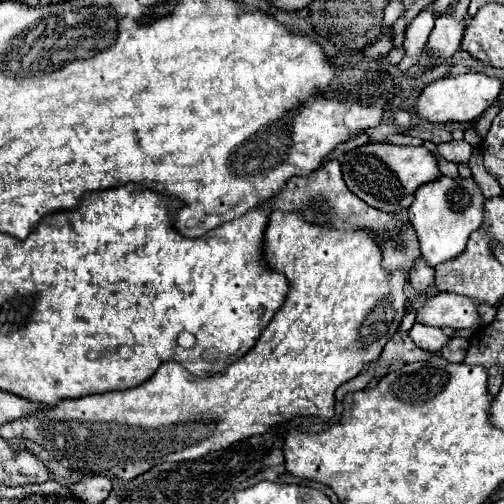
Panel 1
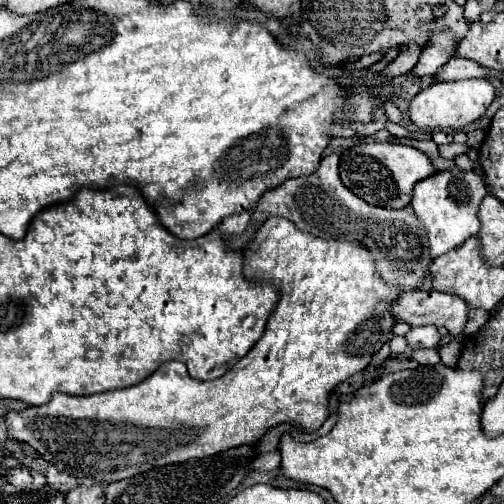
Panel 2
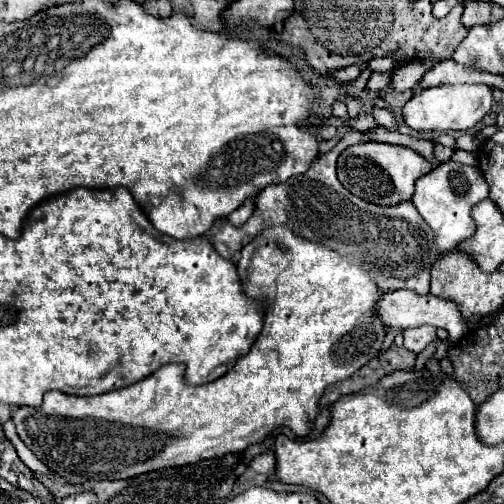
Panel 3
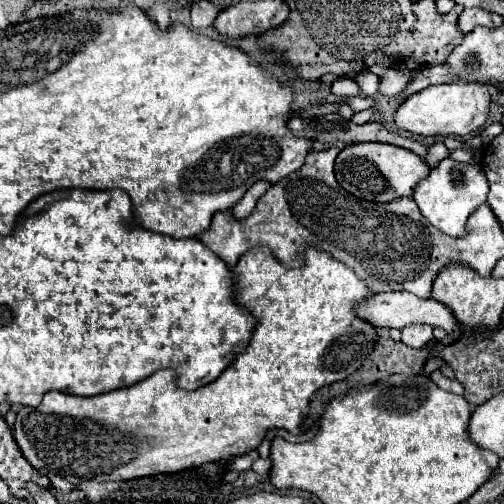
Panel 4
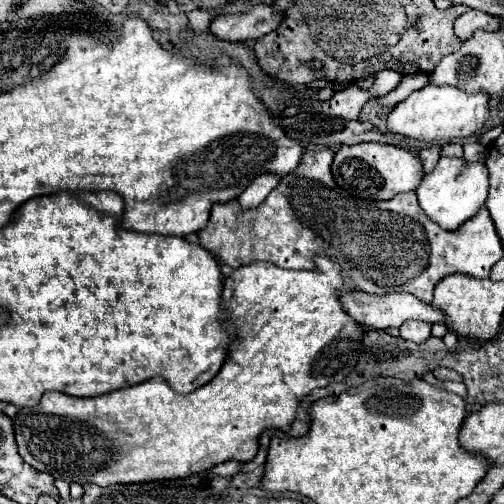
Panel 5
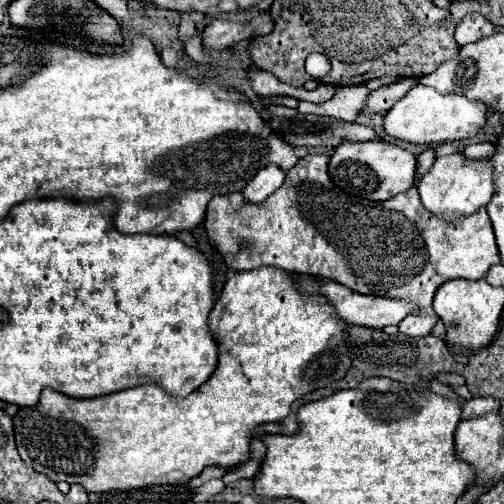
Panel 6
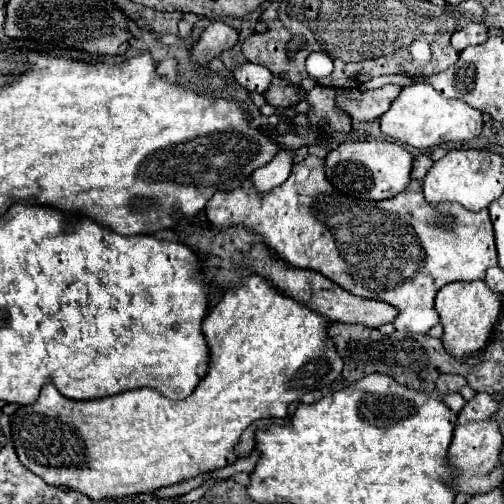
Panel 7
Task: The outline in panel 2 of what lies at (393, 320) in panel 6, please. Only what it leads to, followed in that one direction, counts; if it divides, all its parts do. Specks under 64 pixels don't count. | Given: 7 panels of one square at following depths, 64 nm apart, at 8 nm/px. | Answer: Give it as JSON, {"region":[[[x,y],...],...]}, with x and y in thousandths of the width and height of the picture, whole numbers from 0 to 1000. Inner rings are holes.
{"region":[[[794,579],[790,595],[774,607],[774,623],[790,639],[806,639],[813,647],[845,647],[857,643],[865,651],[885,651],[897,667],[917,671],[921,647],[929,639],[929,603],[897,583],[873,579]]]}

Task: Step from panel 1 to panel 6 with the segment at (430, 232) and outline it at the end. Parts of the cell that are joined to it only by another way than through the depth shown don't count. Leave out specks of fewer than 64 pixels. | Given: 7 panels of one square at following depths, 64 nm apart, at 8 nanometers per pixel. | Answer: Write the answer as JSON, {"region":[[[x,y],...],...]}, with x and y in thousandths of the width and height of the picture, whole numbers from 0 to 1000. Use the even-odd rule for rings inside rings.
{"region":[[[917,302],[865,313],[853,341],[829,361],[837,405],[873,433],[881,433],[881,421],[909,421],[917,429],[940,425],[956,409],[964,409],[984,381],[976,345],[980,345],[980,333],[968,313],[940,317],[940,313],[925,313]]]}

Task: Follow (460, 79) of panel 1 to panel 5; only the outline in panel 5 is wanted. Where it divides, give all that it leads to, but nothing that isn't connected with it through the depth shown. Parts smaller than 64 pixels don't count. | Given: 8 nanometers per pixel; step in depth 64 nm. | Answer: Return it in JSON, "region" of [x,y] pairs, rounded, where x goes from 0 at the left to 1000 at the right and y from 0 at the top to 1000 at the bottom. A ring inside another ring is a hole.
{"region":[[[845,167],[837,179],[817,183],[806,198],[786,206],[770,226],[766,254],[770,262],[841,278],[841,282],[897,282],[901,274],[925,274],[948,262],[972,230],[968,190],[929,187],[897,171],[857,171]]]}

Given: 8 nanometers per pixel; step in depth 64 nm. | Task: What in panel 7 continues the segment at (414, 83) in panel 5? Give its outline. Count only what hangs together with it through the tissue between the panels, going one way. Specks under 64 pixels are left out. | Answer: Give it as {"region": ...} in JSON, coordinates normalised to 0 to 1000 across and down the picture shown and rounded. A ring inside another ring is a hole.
{"region":[[[770,167],[750,179],[726,179],[726,183],[671,183],[667,202],[679,218],[687,218],[702,238],[710,242],[738,242],[754,226],[762,226],[774,206],[794,187],[794,171]]]}

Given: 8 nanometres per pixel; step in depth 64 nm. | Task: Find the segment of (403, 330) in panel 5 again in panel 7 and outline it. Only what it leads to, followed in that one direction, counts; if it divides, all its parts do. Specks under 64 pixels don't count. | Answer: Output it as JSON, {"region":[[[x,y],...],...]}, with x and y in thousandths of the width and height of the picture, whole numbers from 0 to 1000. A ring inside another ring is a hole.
{"region":[[[611,310],[603,321],[583,325],[575,353],[536,381],[480,381],[480,369],[456,381],[429,381],[409,405],[409,433],[433,452],[484,444],[488,452],[516,460],[524,480],[575,528],[639,540],[694,583],[782,607],[790,615],[790,627],[778,639],[782,651],[825,663],[845,663],[869,643],[861,587],[881,563],[905,556],[956,556],[964,536],[988,524],[968,417],[933,421],[913,405],[853,405],[841,397],[833,357],[817,357],[802,381],[770,397],[698,397],[659,373],[643,349],[643,317],[627,310]]]}

